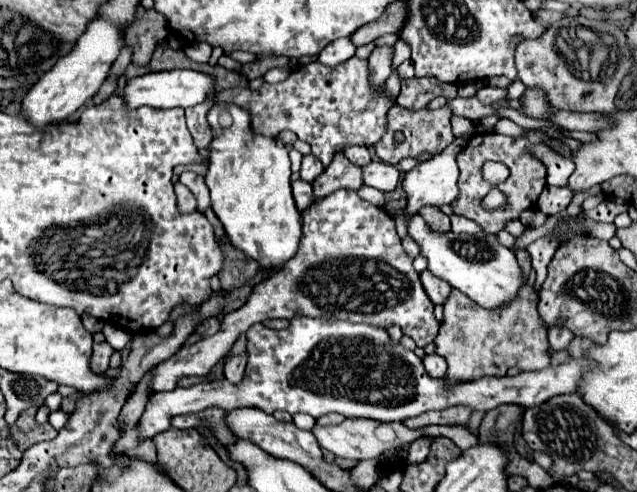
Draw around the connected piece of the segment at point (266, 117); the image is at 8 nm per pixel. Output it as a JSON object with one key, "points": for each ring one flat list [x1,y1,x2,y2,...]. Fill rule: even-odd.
{"points":[[350,57,336,67,326,67,318,61,312,61,308,65,292,69,288,79,276,85,264,83,258,91,250,91,248,87,234,87,212,93,204,103,188,107,186,123,198,149,208,147,214,139,212,129,206,121,206,115,212,109,214,101,234,103,246,109,250,113,252,131,264,137,278,137,278,133,284,129,294,131,298,139,310,143,312,155,320,159,324,167,328,167,336,151,342,151,348,145,374,145,386,129,388,109,394,105,392,101,388,101,385,86,376,91,368,85,368,63,364,59]]}

